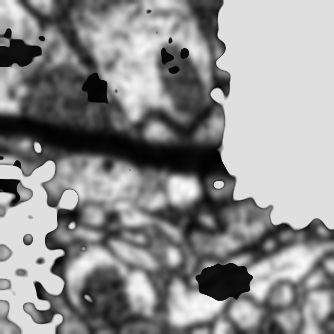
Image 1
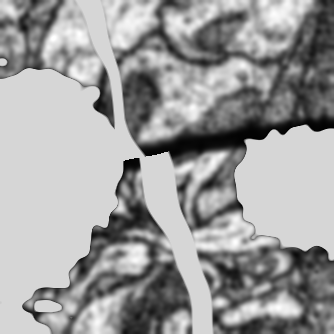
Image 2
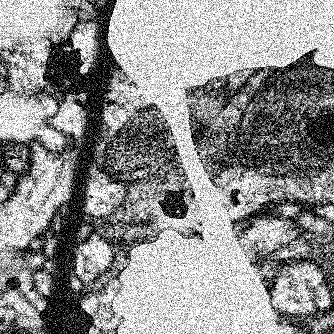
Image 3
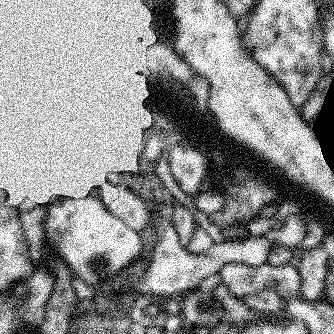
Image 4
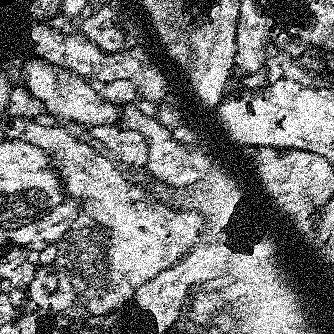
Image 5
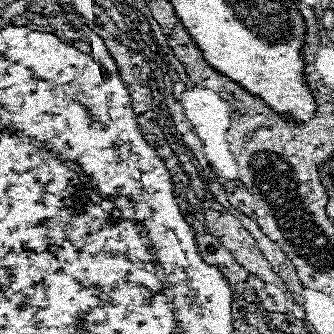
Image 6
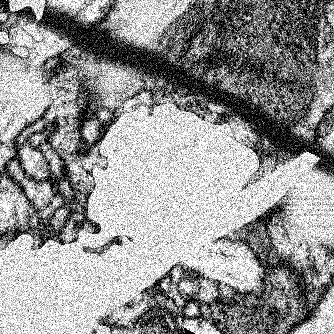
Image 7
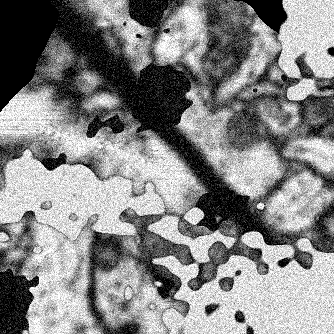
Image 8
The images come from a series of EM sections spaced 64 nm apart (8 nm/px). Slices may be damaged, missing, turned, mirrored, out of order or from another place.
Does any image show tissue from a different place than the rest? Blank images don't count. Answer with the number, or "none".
6

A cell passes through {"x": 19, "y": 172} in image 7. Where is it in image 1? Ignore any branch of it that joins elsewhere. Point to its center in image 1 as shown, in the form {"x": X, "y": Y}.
{"x": 318, "y": 279}

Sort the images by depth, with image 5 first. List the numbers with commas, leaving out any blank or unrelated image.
5, 8, 3, 7, 2, 4, 1

